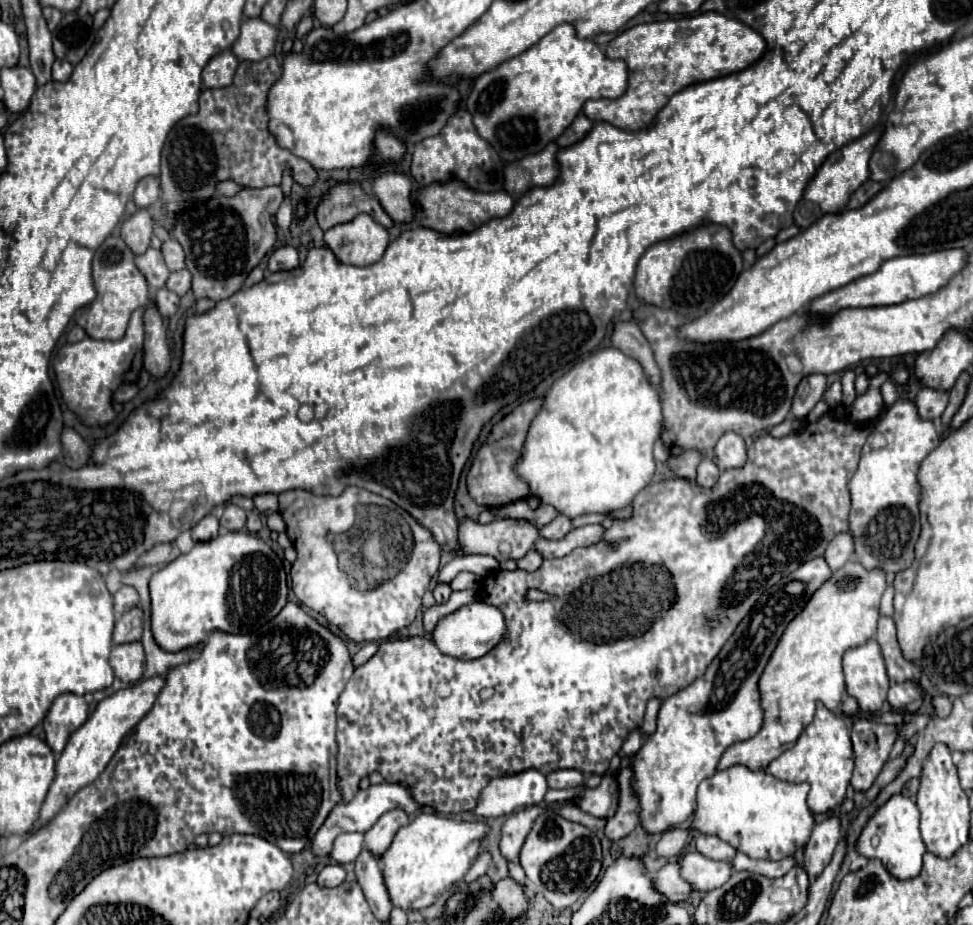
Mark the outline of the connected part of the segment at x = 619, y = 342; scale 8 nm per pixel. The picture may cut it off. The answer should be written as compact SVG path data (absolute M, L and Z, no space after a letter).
M619 322L619 324L615 324L613 346L619 348L629 358L637 360L643 366L643 372L649 378L649 382L653 384L653 388L659 392L659 396L663 396L659 366L655 364L655 356L651 352L651 346L649 346L647 338L643 336L643 332L639 330L639 326L635 322Z

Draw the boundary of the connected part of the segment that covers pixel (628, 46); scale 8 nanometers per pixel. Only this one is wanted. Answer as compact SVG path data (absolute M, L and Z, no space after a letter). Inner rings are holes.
M705 12L687 16L681 20L665 20L651 24L637 24L627 28L609 42L607 56L621 58L629 68L627 92L617 100L589 100L583 106L583 114L597 122L609 122L621 130L643 130L647 128L657 112L669 102L669 98L683 88L733 72L741 72L753 66L767 50L761 34L745 26L739 20L725 18L719 12ZM669 40L669 52L667 52Z

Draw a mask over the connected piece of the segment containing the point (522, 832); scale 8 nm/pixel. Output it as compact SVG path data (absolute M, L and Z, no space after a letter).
M525 806L523 810L513 812L511 816L507 816L505 824L501 826L501 842L499 842L501 854L507 860L517 862L521 844L527 838L535 818L545 814L545 812L547 812L547 806Z

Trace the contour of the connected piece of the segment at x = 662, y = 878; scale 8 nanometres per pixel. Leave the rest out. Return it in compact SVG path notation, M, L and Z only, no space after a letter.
M679 864L663 866L657 876L653 876L653 886L659 894L665 896L667 902L683 902L691 894L691 886L679 876Z

